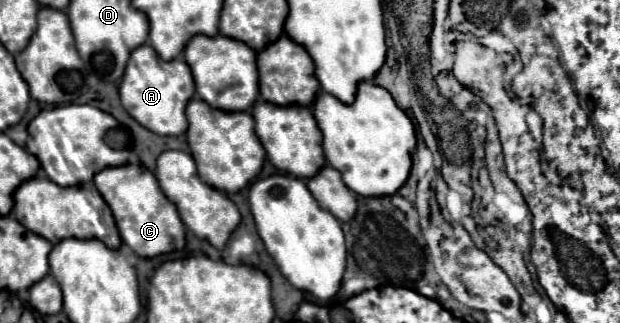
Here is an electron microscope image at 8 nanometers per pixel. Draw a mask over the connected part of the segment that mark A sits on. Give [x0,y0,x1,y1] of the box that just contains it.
[119,44,195,136]

